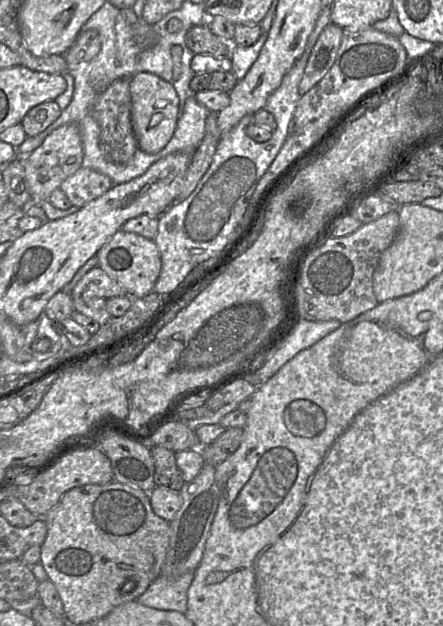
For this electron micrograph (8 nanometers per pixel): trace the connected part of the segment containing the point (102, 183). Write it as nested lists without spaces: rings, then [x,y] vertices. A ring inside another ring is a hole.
[[[80,167],[62,182],[60,189],[73,206],[83,207],[106,193],[113,185],[107,175],[94,169]]]

